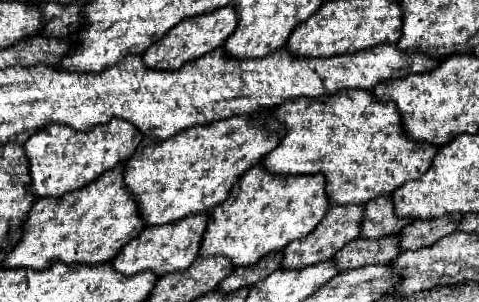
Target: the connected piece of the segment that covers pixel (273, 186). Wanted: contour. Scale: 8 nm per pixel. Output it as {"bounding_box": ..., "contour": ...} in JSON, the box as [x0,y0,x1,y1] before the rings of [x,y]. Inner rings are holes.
{"bounding_box":[200,165,328,267],"contour":[[[260,165],[248,169],[230,189],[228,199],[212,209],[212,217],[206,225],[206,231],[202,235],[202,243],[200,243],[200,257],[214,257],[214,255],[222,255],[228,257],[234,267],[248,267],[254,265],[260,257],[264,257],[266,253],[274,253],[274,251],[282,251],[290,241],[294,239],[302,239],[306,237],[324,217],[326,207],[328,207],[328,199],[326,199],[326,191],[324,191],[324,175],[270,175],[268,171],[264,171]]]}

